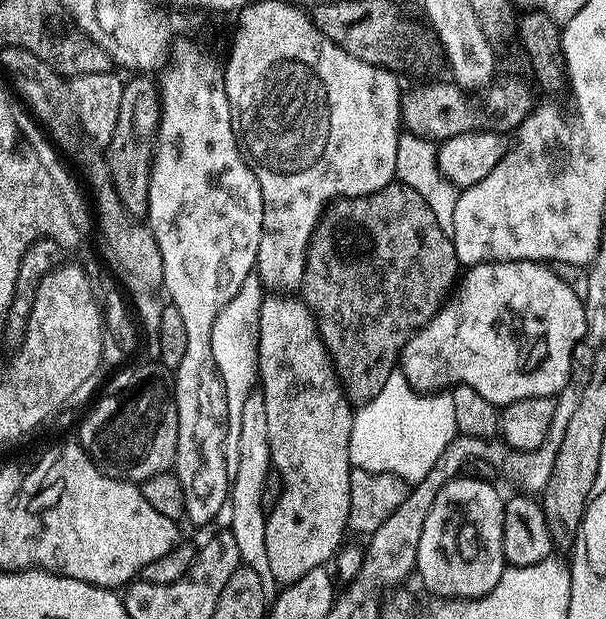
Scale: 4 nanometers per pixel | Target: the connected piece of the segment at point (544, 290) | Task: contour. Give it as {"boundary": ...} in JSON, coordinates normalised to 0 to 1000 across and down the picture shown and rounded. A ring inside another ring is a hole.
{"boundary":[[[792,423],[757,444],[756,460],[726,502],[682,540],[660,567],[657,598],[695,633],[774,622],[790,638],[830,659],[870,643],[911,643],[937,622],[950,557],[967,546],[964,489],[896,423]]]}

